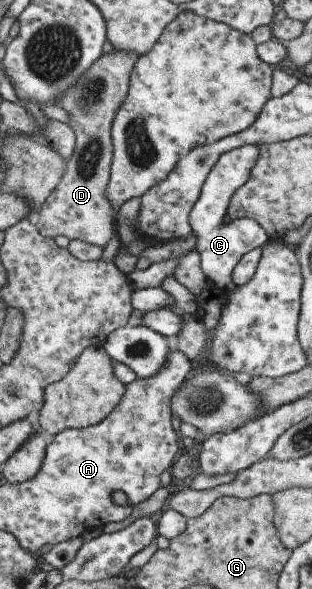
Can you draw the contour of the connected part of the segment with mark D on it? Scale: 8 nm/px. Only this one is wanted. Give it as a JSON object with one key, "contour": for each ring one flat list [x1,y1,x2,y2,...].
{"contour":[[114,48,110,52,102,52,101,56,93,64,90,64,83,74,80,74,76,81,55,101,55,105,64,109,70,117,68,125,73,129,75,146,72,155,65,161,65,168,59,182,33,217,33,222,40,235,47,238,64,235,69,240,85,241,103,248,112,236,116,236,116,223,114,223,116,212,113,211,105,196,109,180,109,167,111,166,110,126,116,110,126,97,129,75,138,56,136,52]]}

